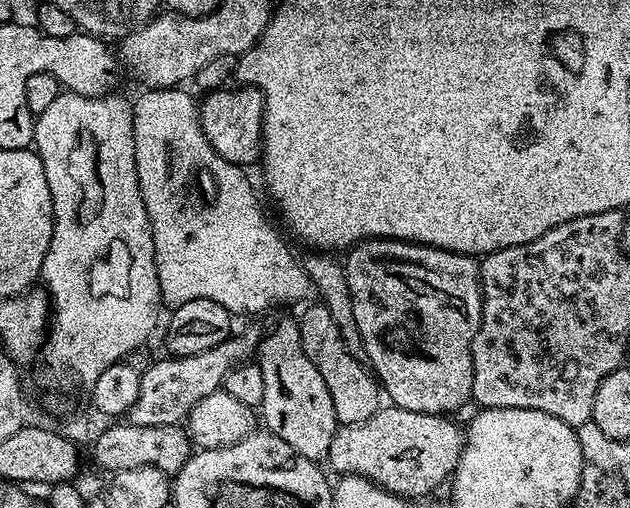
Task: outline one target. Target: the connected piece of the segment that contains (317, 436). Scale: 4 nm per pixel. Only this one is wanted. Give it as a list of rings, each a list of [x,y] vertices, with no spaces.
[[[296,318],[281,319],[259,343],[259,362],[263,369],[263,401],[259,419],[265,422],[264,430],[270,435],[287,441],[303,457],[322,462],[329,455],[331,441],[338,429],[335,405],[327,393],[319,369],[311,365],[311,357],[303,349],[301,325]]]

